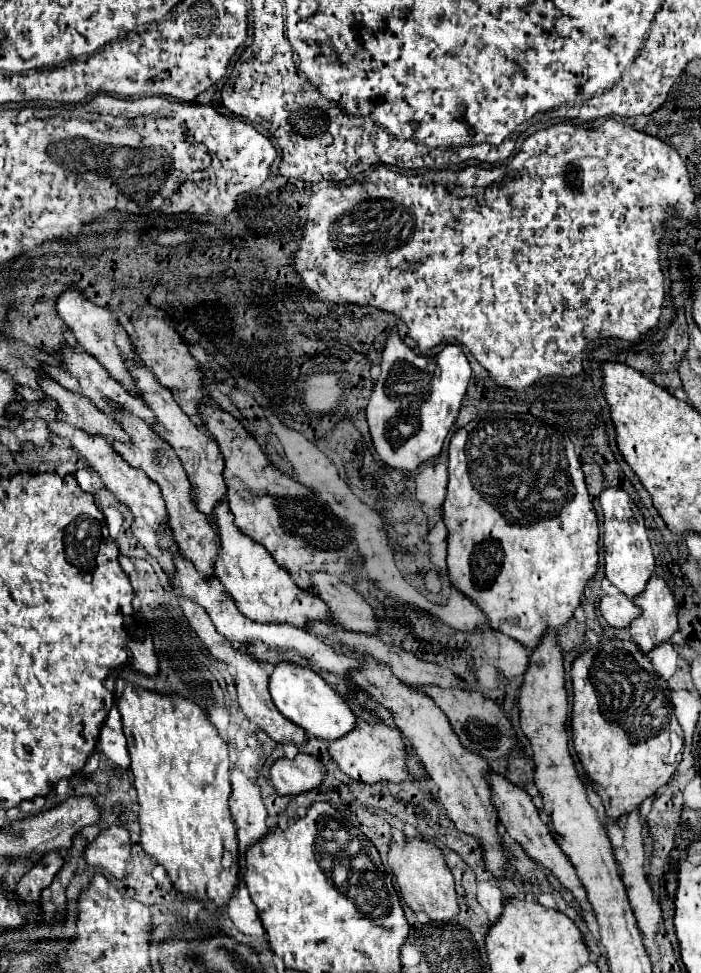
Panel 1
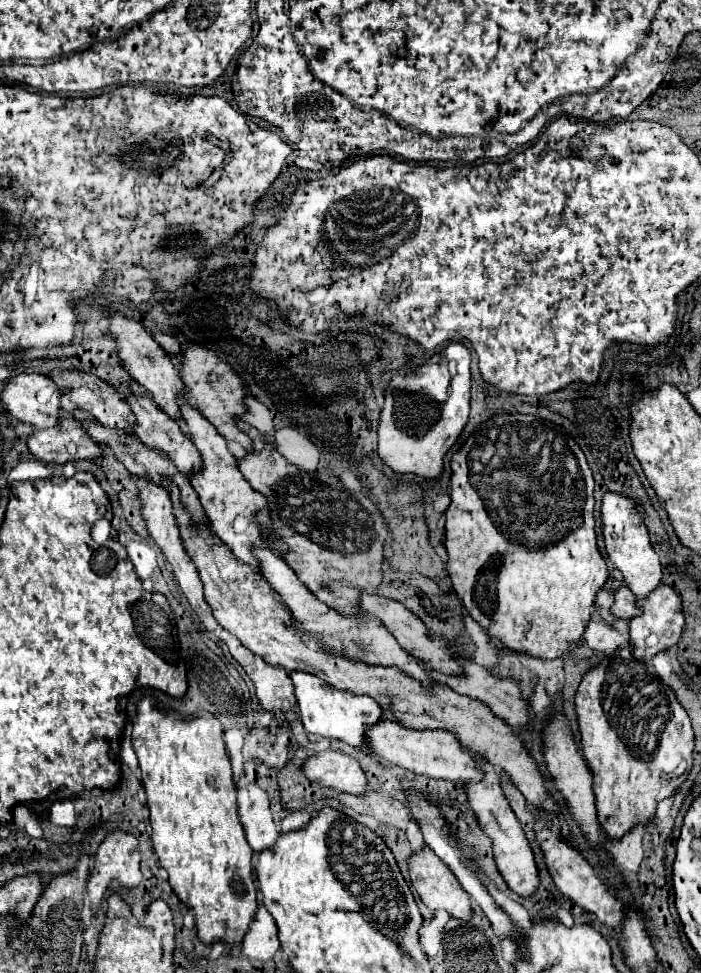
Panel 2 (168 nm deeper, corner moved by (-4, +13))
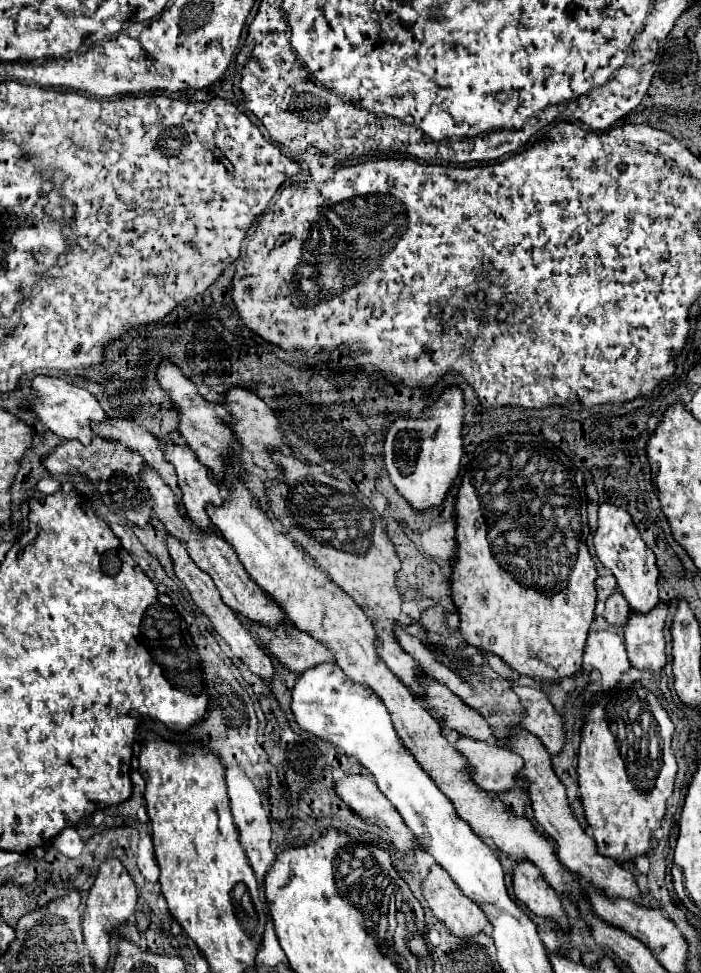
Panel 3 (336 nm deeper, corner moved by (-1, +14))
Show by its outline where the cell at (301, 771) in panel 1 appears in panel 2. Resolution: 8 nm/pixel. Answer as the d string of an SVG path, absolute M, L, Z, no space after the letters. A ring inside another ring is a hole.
M341 752L311 754L303 766L303 772L311 782L335 788L339 792L363 796L369 790L369 782L359 762L351 756L343 756Z

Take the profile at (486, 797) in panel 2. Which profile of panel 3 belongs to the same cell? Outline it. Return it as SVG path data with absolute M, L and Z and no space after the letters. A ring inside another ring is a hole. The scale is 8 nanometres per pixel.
M516 861L512 869L514 895L538 917L548 917L558 921L564 931L568 931L568 919L562 911L558 893L544 881L540 869L532 861Z

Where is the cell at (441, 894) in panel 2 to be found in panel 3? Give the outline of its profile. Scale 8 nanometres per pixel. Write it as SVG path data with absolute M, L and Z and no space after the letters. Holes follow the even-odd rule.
M436 863L422 881L422 895L432 913L456 937L472 937L484 931L488 925L482 909L472 899L464 897L448 873L444 873L444 869Z

